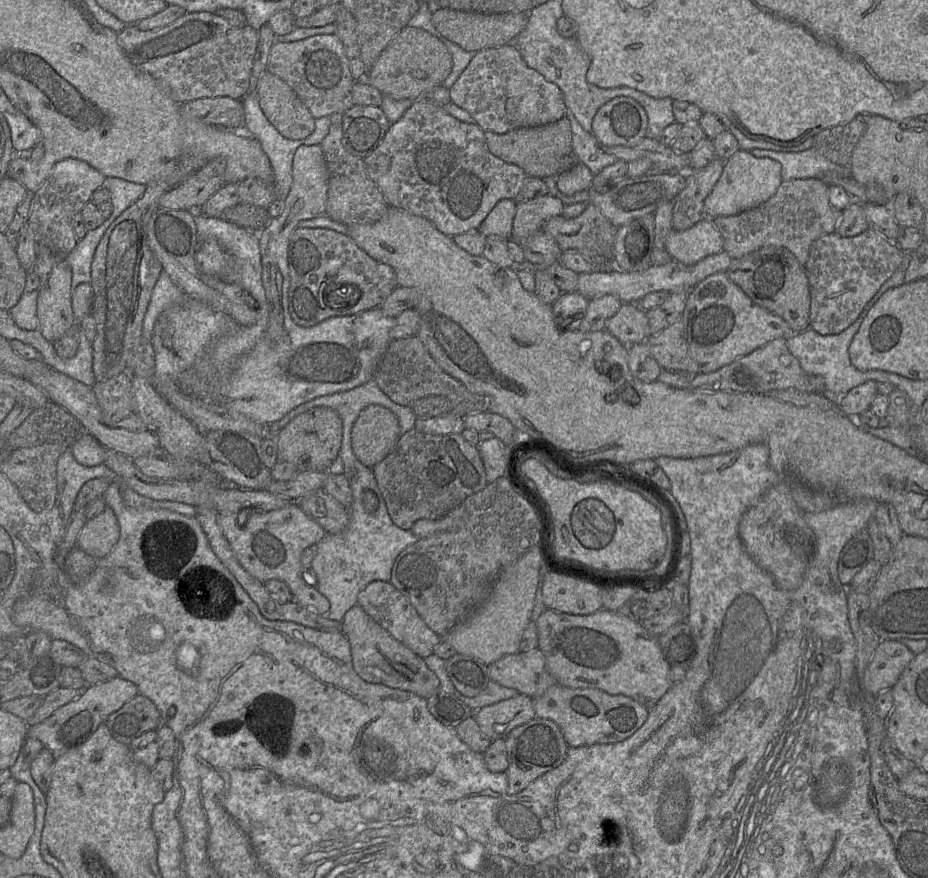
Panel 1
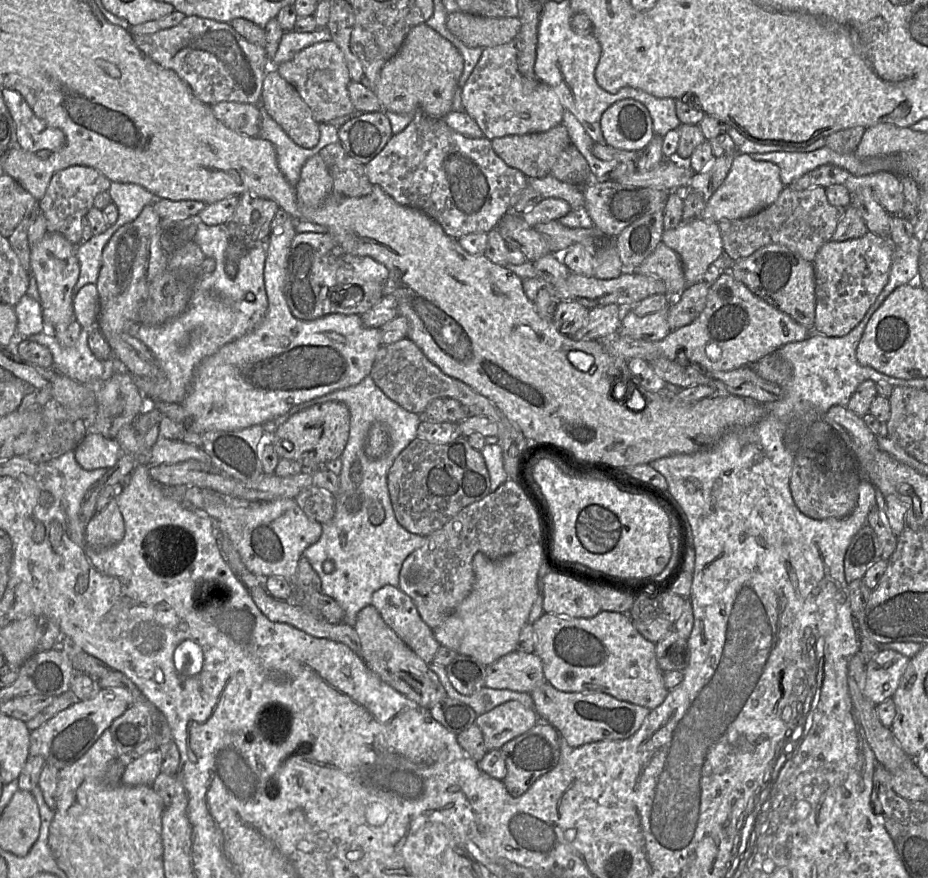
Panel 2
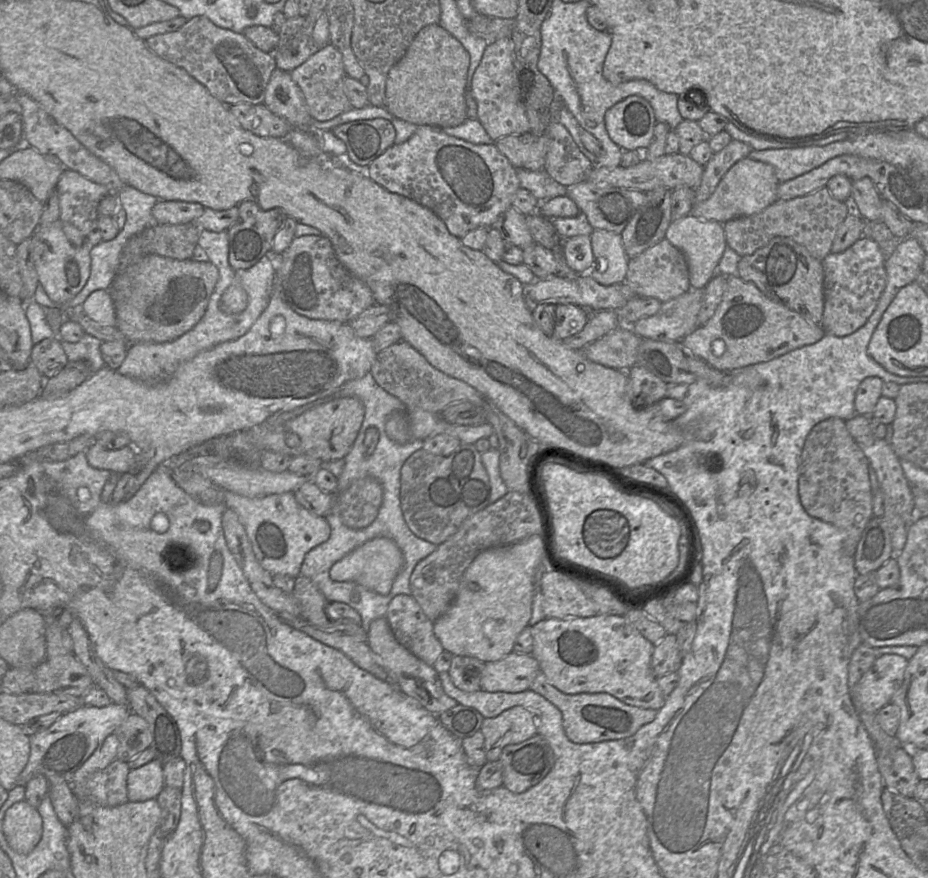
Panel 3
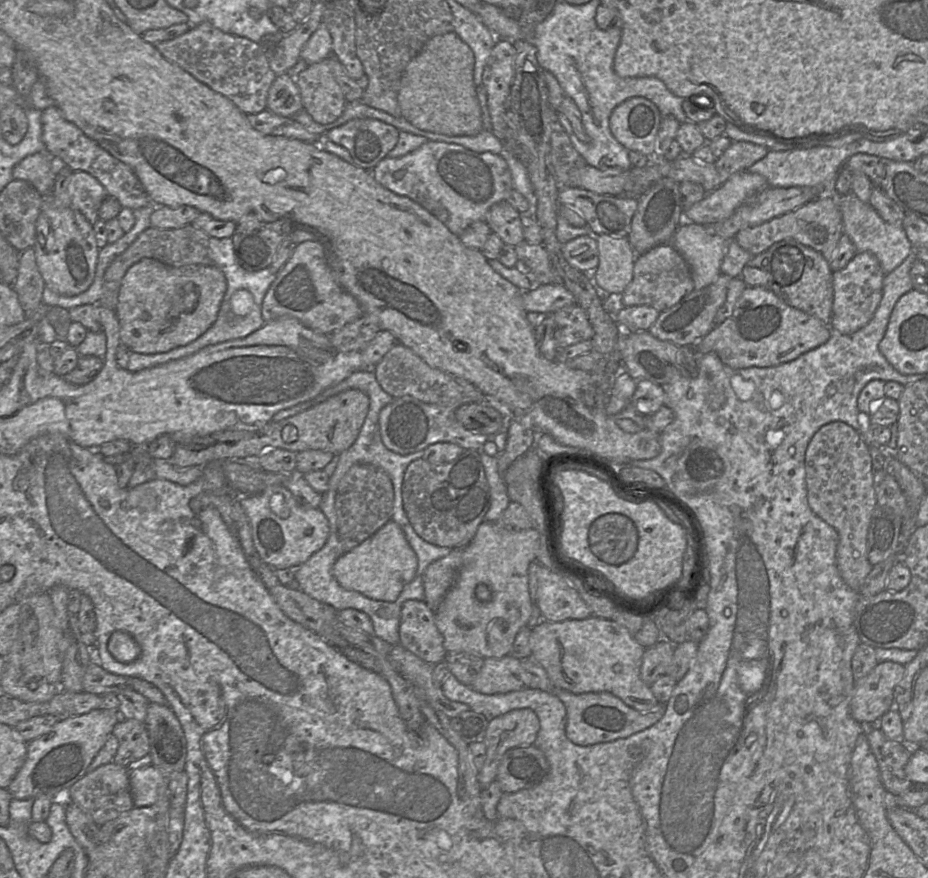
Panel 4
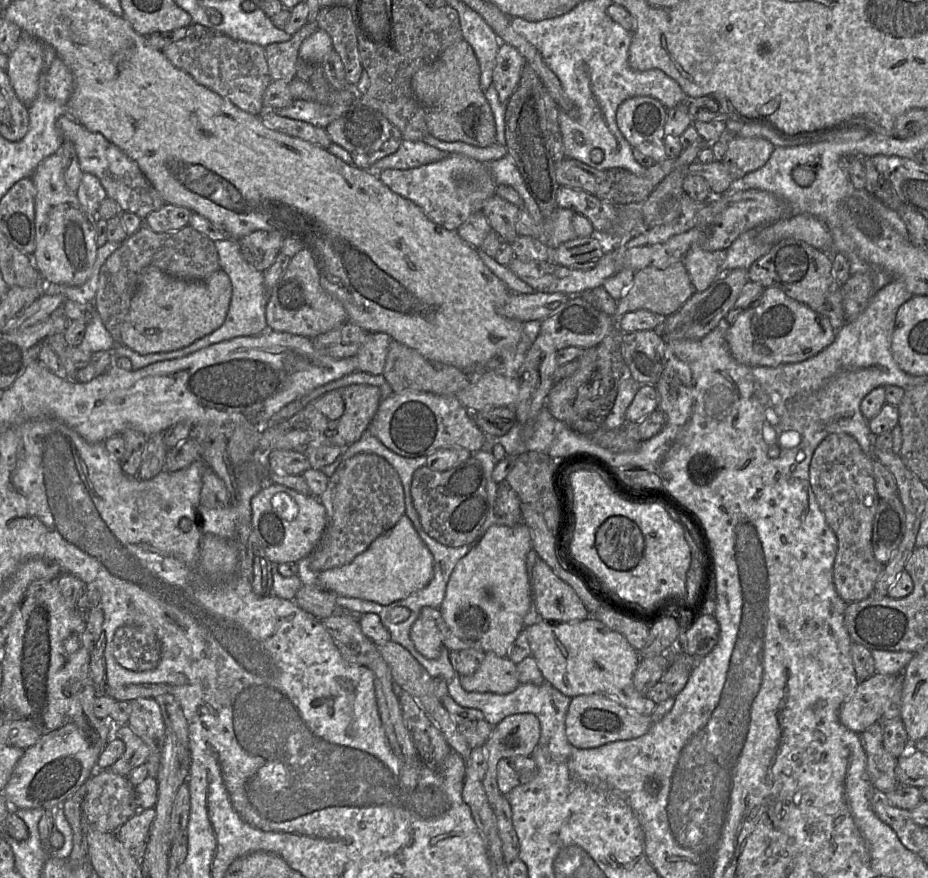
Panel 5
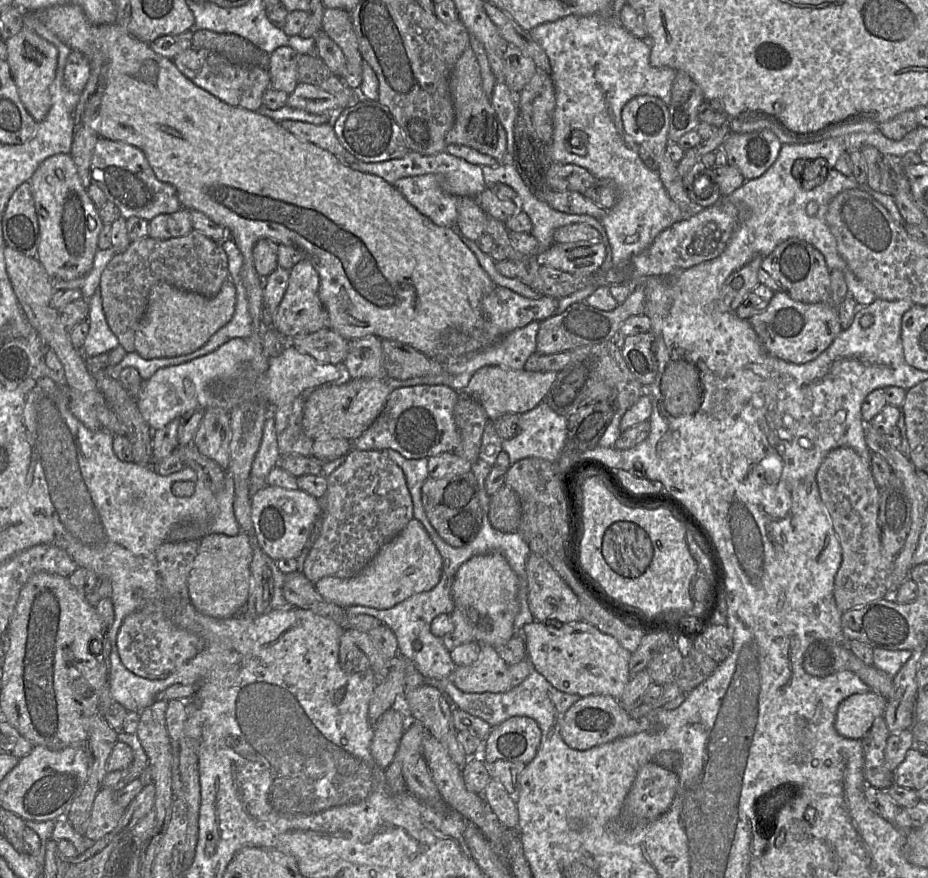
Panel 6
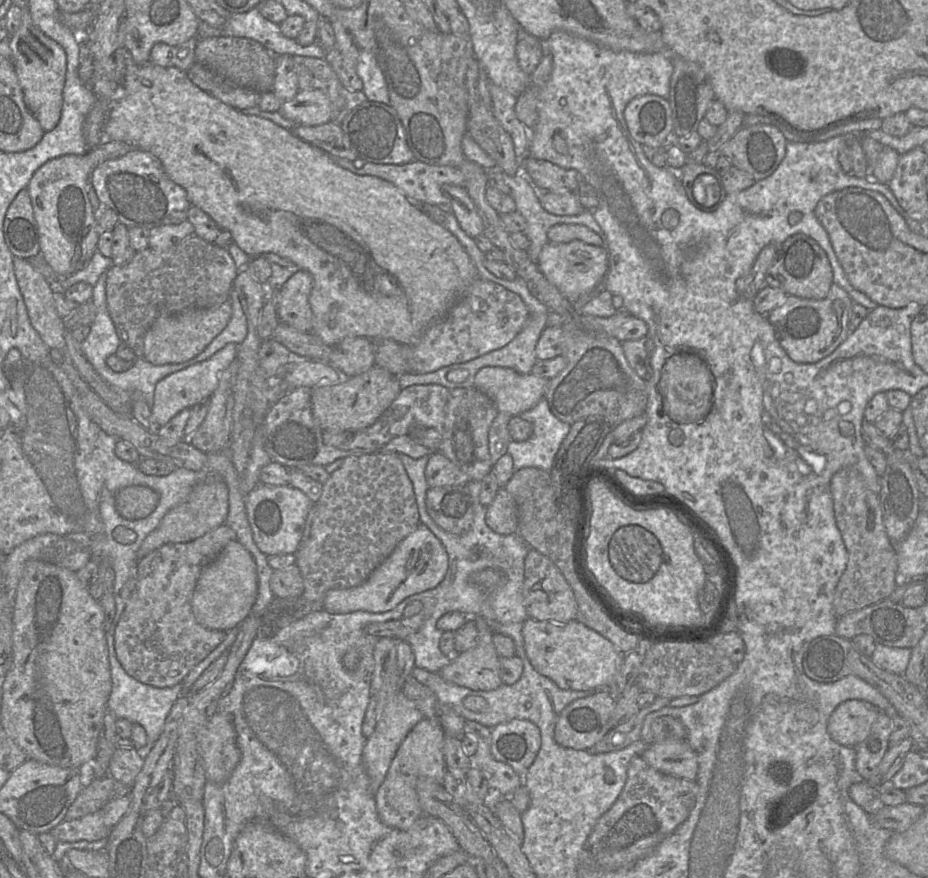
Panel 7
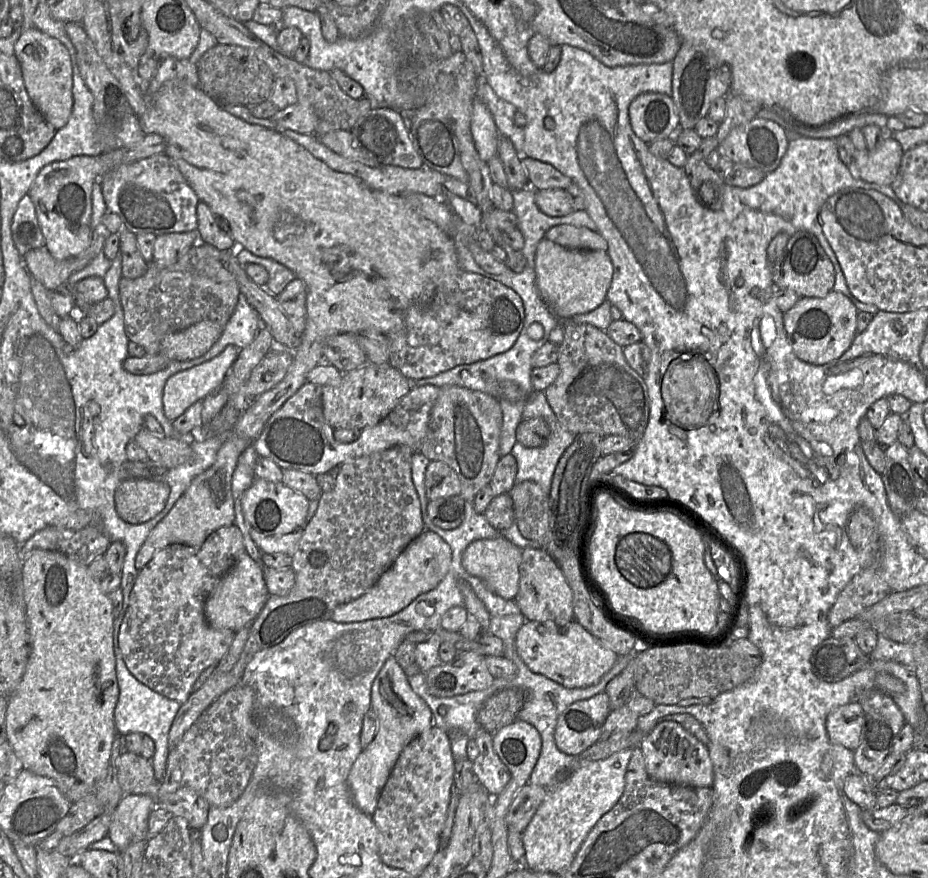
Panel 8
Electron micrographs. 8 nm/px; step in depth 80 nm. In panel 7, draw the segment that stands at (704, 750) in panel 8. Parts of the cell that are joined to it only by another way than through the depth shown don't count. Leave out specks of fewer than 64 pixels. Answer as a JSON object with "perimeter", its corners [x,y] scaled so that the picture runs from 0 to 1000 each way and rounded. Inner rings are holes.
{"perimeter":[[[737,842],[703,845],[691,862],[705,876],[732,886],[750,890],[752,863]]]}

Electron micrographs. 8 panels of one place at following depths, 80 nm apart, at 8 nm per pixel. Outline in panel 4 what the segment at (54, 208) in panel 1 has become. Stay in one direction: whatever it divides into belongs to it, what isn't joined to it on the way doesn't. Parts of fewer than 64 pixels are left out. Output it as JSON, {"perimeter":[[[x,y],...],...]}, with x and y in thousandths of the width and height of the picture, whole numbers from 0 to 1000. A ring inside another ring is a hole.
{"perimeter":[[[79,195],[74,208],[75,236],[87,241],[98,254],[107,248],[107,237],[115,224],[114,215],[98,198]]]}

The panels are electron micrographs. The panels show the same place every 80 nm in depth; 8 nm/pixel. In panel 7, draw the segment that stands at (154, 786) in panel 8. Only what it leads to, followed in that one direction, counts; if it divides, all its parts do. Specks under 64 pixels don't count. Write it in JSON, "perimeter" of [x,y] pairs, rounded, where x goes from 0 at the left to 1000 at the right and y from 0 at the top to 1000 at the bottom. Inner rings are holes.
{"perimeter":[[[127,850],[119,866],[116,882],[142,896],[154,871],[155,862],[147,852]]]}

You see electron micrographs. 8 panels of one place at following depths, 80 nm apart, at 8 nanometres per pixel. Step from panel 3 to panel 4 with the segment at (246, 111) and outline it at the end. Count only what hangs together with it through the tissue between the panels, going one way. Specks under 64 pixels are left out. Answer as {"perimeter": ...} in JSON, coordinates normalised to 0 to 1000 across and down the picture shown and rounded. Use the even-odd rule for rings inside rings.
{"perimeter":[[[284,124],[276,130],[265,131],[270,144],[286,153],[293,155],[305,155],[311,158],[325,159],[333,163],[343,163],[350,155],[333,150],[325,141],[315,133],[305,133]]]}

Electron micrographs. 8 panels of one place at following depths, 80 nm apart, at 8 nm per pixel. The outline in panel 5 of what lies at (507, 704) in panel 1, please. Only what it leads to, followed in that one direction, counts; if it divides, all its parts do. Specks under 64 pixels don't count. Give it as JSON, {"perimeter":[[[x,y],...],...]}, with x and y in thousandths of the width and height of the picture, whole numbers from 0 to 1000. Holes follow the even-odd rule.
{"perimeter":[[[573,812],[553,813],[531,828],[523,846],[525,876],[518,892],[523,903],[530,876],[542,863],[573,860],[583,835],[581,819]]]}

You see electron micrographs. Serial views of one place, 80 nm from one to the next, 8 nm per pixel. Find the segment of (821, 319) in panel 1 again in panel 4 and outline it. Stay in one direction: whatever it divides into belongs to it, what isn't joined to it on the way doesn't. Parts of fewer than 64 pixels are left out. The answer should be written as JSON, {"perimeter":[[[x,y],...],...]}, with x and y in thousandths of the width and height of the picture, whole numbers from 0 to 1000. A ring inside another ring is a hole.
{"perimeter":[[[927,287],[906,308],[898,310],[898,349],[894,372],[909,382],[917,382],[940,363],[950,339],[954,311],[945,293]]]}

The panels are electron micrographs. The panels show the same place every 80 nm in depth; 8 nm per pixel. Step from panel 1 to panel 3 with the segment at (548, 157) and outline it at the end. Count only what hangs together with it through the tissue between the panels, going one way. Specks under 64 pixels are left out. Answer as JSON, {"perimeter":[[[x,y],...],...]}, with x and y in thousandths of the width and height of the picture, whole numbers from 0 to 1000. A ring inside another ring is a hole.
{"perimeter":[[[571,151],[541,156],[532,164],[556,192],[571,195],[586,192],[593,158],[589,153],[577,155]]]}

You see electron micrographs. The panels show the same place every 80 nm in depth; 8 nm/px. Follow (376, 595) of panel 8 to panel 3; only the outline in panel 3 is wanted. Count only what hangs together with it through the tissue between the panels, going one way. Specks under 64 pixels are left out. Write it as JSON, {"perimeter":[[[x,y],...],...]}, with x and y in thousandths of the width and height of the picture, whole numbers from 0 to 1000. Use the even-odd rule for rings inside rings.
{"perimeter":[[[406,612],[386,622],[363,639],[356,649],[356,656],[361,662],[383,663],[411,678],[418,678],[434,644],[435,634],[428,620],[420,613]]]}

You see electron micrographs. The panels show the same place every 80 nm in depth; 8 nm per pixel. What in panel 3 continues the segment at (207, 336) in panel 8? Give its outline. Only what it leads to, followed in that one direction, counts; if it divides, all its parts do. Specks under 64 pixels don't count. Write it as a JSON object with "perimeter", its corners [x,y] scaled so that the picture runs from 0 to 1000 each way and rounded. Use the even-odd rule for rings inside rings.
{"perimeter":[[[155,290],[133,305],[120,325],[126,374],[139,392],[186,388],[217,364],[235,318],[236,309],[227,298]]]}

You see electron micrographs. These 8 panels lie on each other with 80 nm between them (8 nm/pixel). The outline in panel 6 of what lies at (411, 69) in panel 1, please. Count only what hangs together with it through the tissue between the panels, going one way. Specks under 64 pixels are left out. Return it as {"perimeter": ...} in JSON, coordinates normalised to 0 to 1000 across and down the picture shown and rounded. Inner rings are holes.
{"perimeter":[[[506,52],[492,68],[486,82],[484,98],[490,138],[480,156],[481,163],[502,165],[543,185],[546,174],[546,153],[528,113],[520,104],[517,75]]]}

